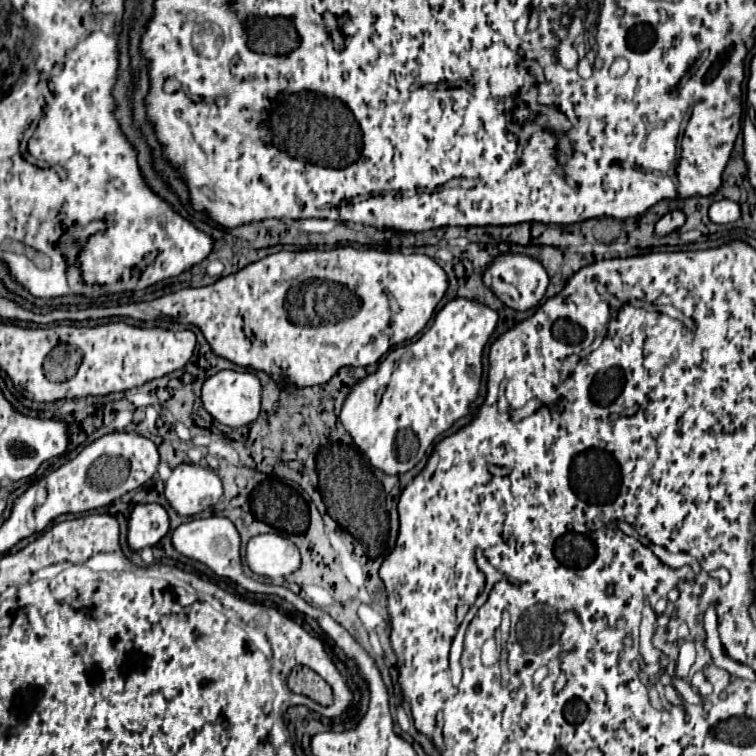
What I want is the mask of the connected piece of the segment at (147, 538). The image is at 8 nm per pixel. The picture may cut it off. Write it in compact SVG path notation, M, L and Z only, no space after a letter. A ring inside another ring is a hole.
M139 504L129 518L129 546L141 550L155 546L169 532L169 516L161 504Z

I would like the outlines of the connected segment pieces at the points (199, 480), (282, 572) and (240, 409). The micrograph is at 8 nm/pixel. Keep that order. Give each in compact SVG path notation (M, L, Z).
M197 464L177 466L165 482L165 498L181 516L199 514L219 502L221 480L211 468Z
M261 534L247 544L249 568L273 582L283 582L301 566L297 546L281 534Z
M221 370L215 376L207 378L203 384L203 406L205 410L227 426L247 426L251 424L261 410L261 384L255 374L251 372L235 372L235 370Z

